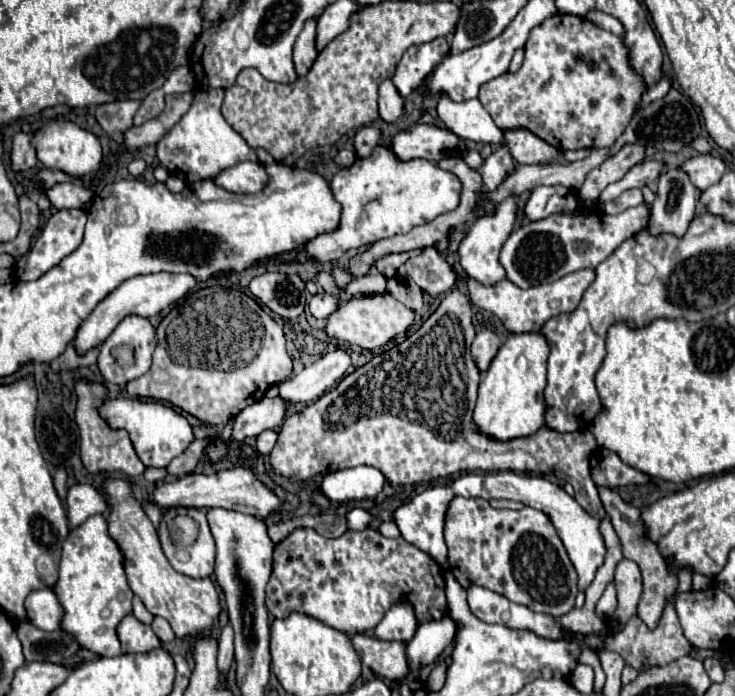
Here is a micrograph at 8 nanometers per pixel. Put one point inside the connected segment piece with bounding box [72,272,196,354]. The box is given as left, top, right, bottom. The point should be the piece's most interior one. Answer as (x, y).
(146, 295)

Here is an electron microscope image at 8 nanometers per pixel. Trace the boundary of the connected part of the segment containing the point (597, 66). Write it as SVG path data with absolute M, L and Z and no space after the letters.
M554 14L530 32L524 46L524 62L518 72L502 74L480 86L478 100L500 130L530 130L544 142L562 150L610 148L634 116L642 94L648 90L644 78L630 66L630 50L622 38L594 26L580 16Z

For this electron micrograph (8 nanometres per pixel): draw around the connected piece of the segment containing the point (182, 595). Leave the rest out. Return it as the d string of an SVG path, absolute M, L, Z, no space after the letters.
M110 478L106 482L106 496L112 506L112 512L108 514L108 532L124 550L124 570L132 592L144 602L148 612L170 622L176 638L198 638L198 634L210 634L220 616L220 594L216 584L210 578L186 578L166 562L152 522L146 518L142 504L132 496L132 490L124 480Z

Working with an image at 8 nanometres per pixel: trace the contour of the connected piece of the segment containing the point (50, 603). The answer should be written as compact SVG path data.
M42 588L30 592L26 598L26 612L28 620L46 632L58 630L62 624L62 606L58 606L58 596L54 588Z

